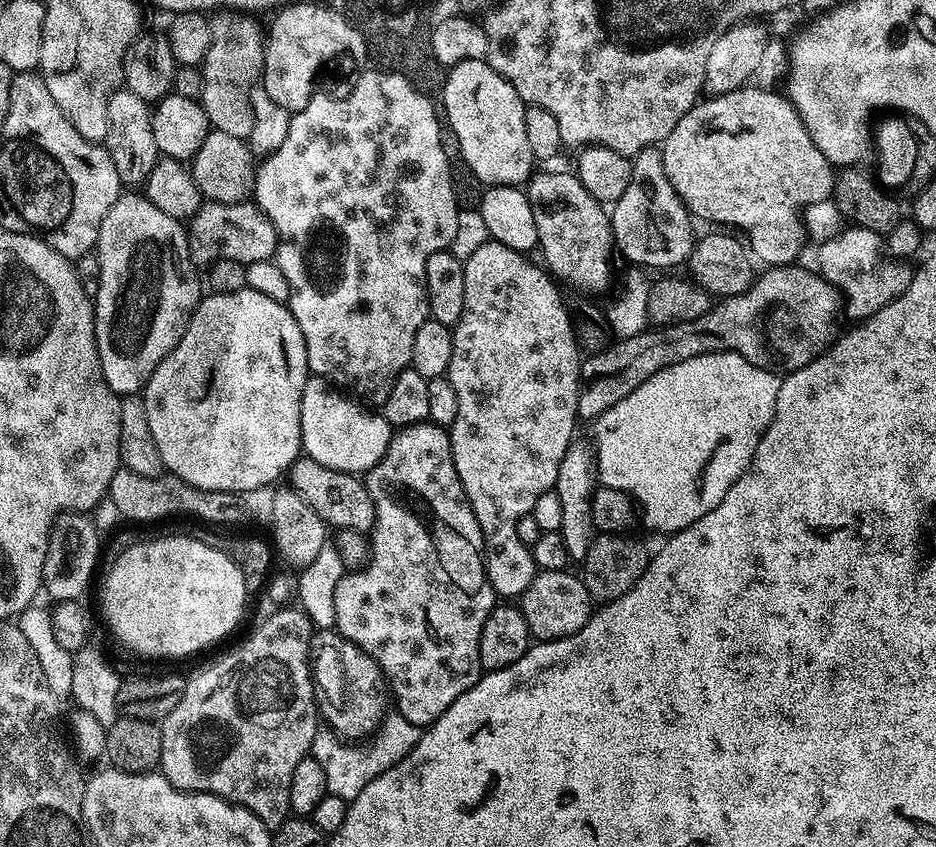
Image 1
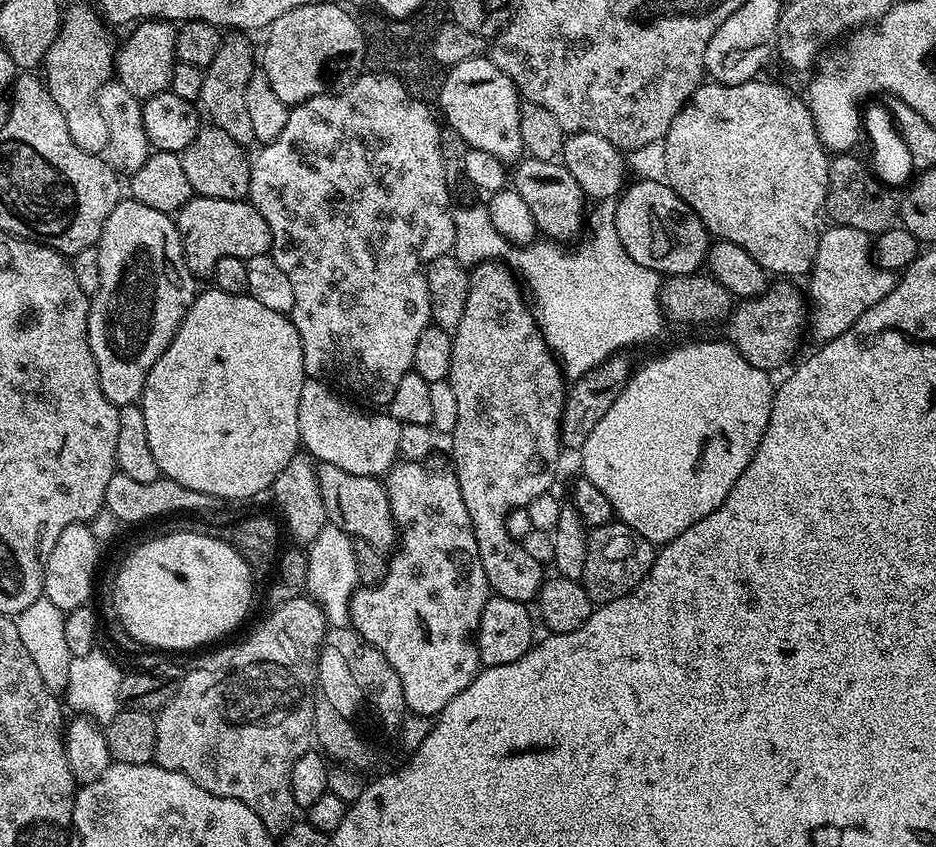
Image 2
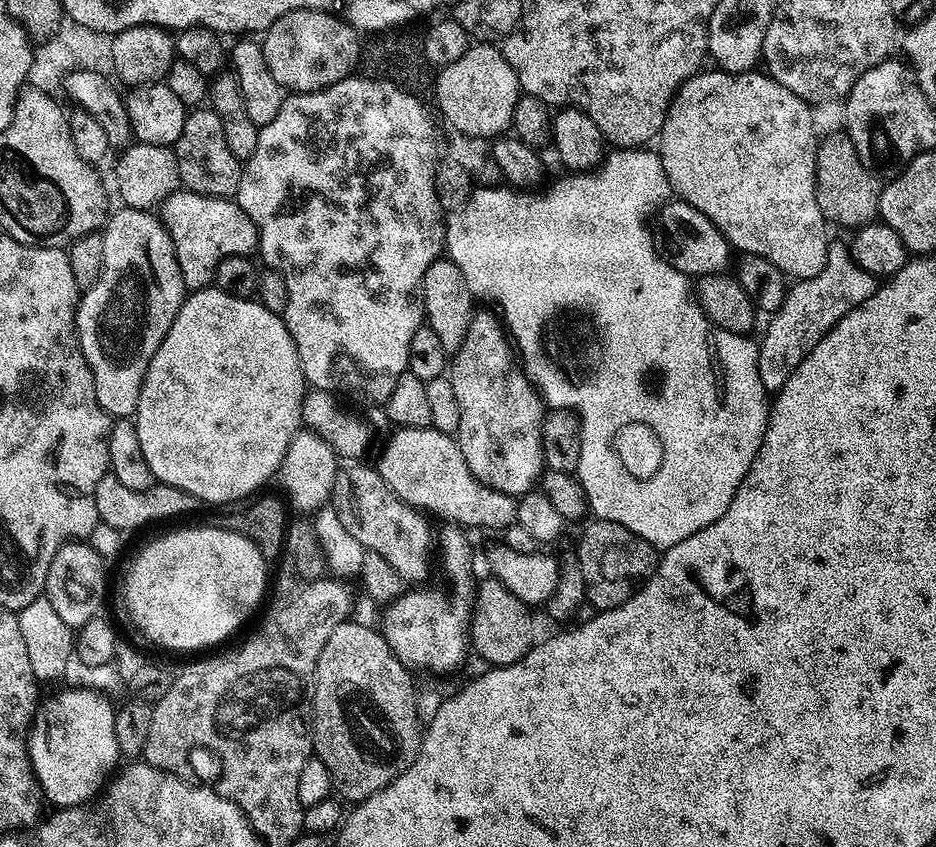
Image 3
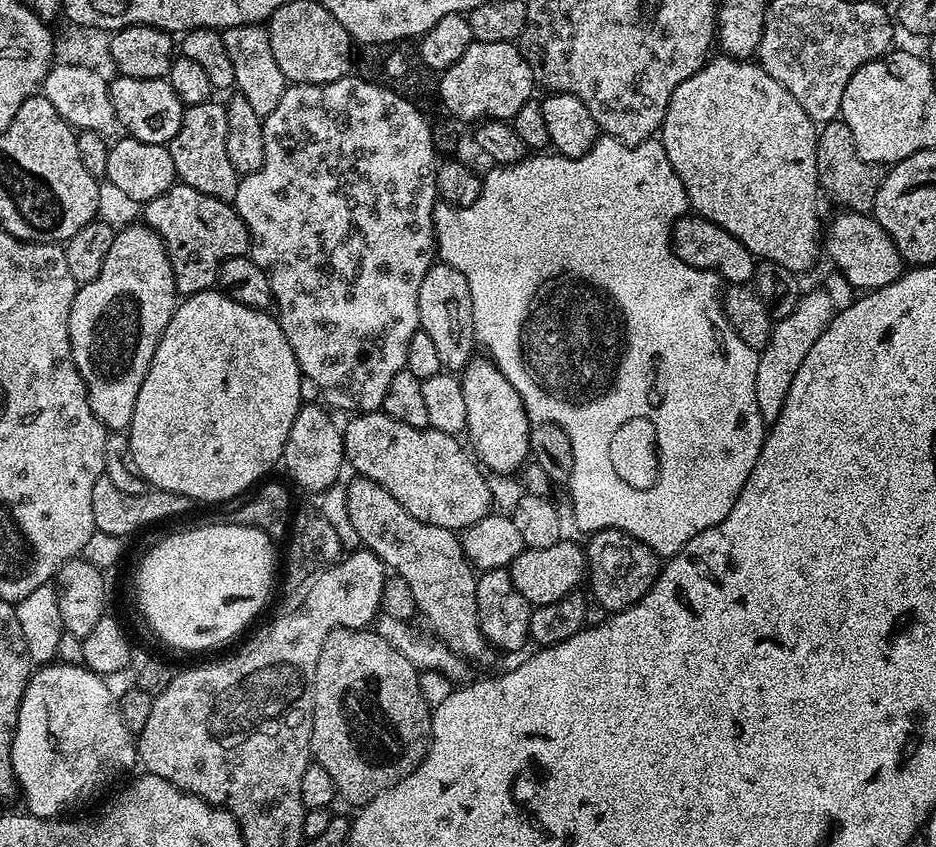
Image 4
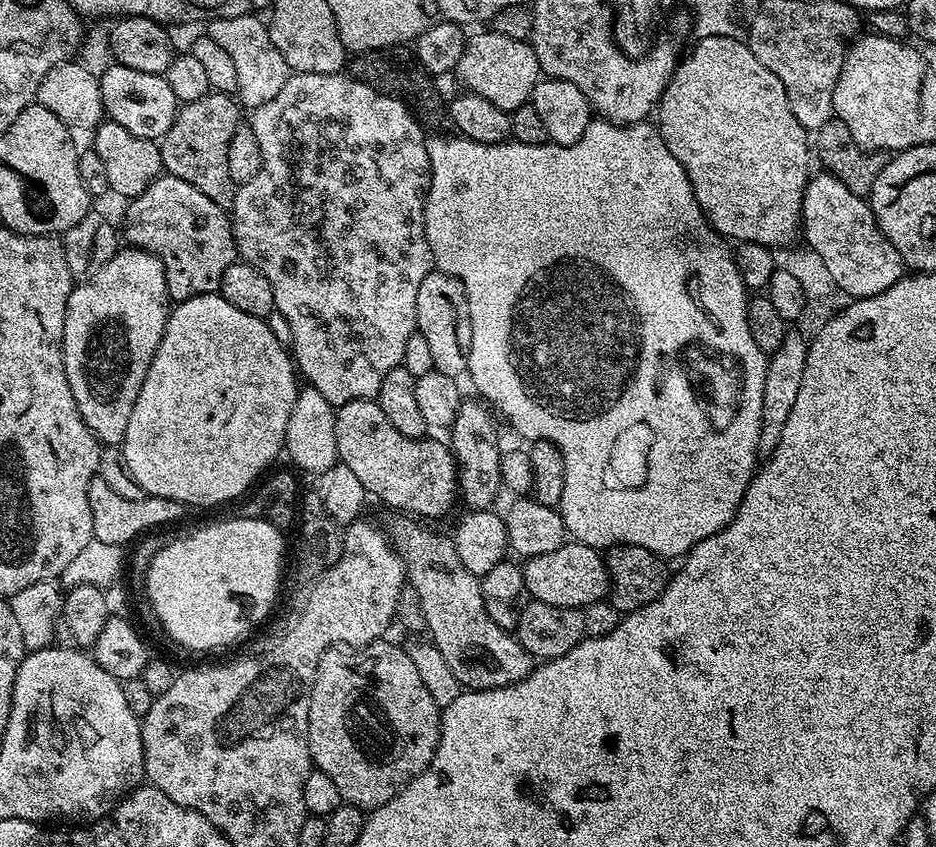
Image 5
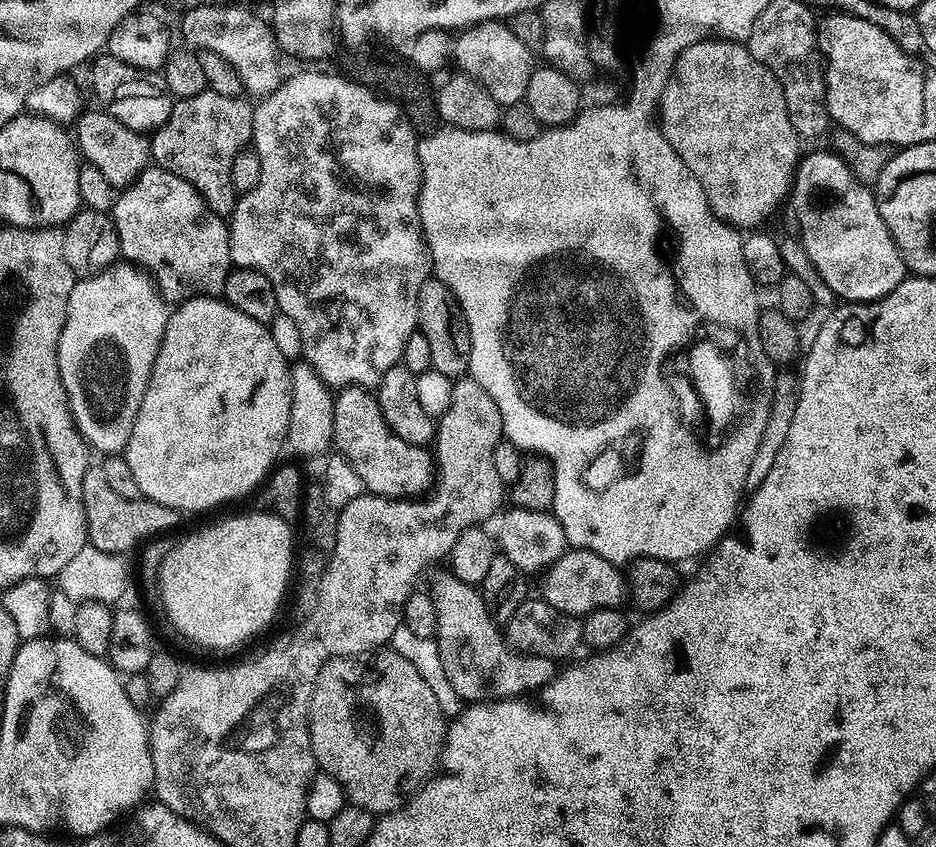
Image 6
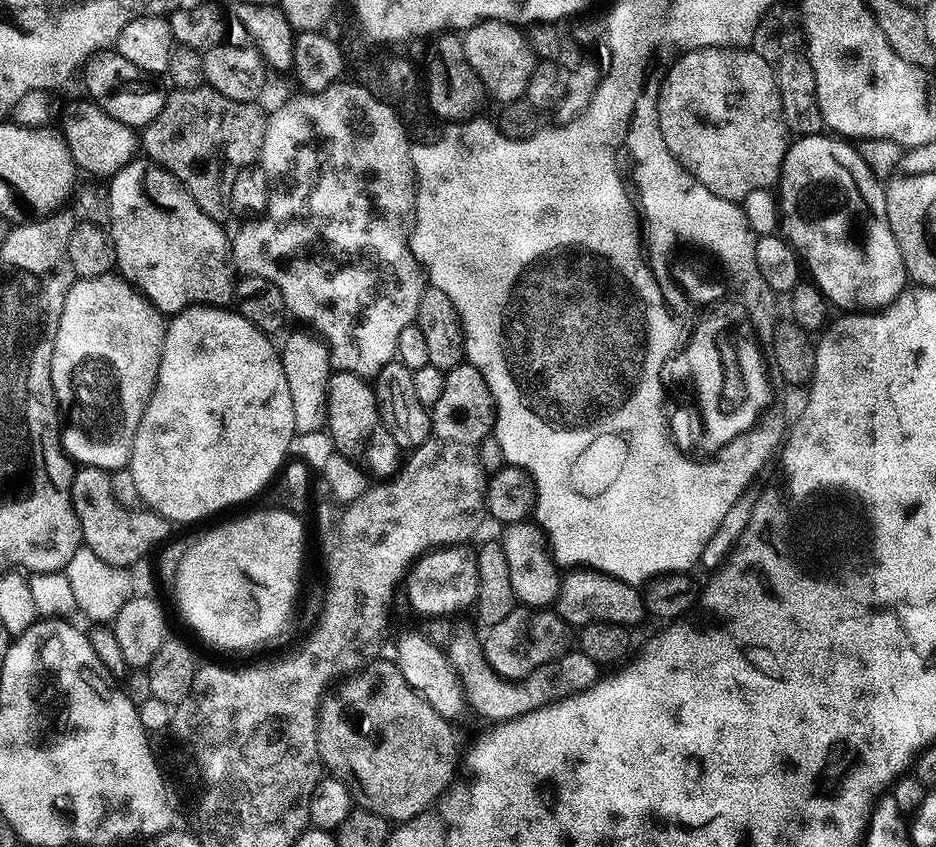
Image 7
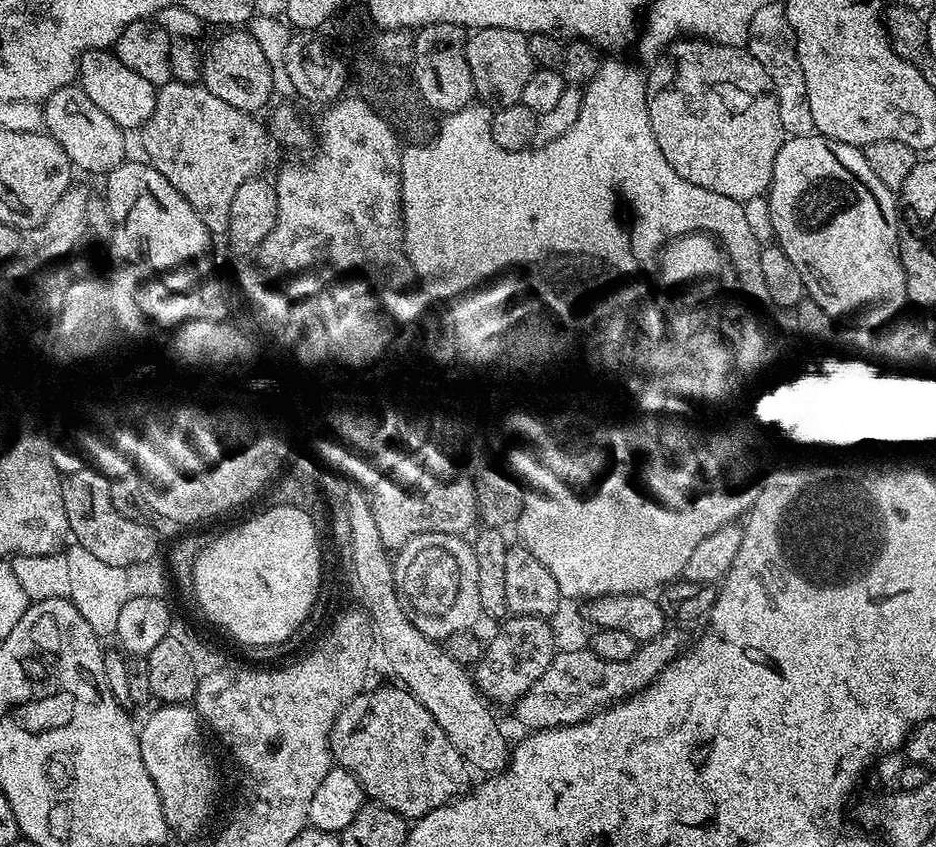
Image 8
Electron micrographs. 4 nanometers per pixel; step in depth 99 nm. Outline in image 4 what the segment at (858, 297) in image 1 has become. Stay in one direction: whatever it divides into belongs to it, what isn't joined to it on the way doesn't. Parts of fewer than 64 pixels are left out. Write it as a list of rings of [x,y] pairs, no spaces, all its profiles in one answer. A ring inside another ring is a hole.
[[[840,273],[830,274],[813,292],[805,291],[790,314],[779,317],[773,323],[770,342],[759,353],[760,361],[756,371],[754,394],[758,398],[758,410],[765,425],[770,426],[779,418],[782,406],[786,402],[786,394],[790,394],[790,382],[794,382],[794,374],[798,374],[798,366],[802,366],[806,354],[810,354],[810,346],[818,342],[818,338],[831,320],[853,302],[852,284]]]

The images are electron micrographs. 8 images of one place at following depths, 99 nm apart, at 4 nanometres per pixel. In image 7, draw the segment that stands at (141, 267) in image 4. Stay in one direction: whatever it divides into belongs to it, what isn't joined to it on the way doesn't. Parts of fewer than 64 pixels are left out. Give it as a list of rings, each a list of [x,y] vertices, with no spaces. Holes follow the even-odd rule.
[[[109,274],[98,278],[77,279],[75,284],[70,286],[66,294],[66,302],[62,306],[62,318],[58,322],[58,334],[54,338],[54,354],[52,355],[52,381],[56,391],[56,401],[60,404],[60,411],[63,419],[68,420],[72,425],[65,427],[62,432],[62,443],[65,452],[77,465],[89,468],[102,468],[115,470],[129,467],[132,458],[132,443],[136,437],[138,426],[142,422],[142,414],[152,397],[152,391],[158,378],[158,366],[162,358],[162,346],[164,345],[164,330],[166,320],[162,313],[147,300],[143,292],[136,291],[123,276]]]

